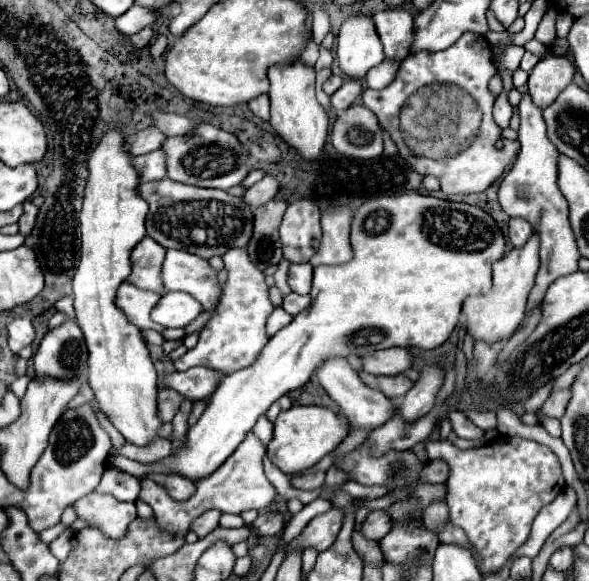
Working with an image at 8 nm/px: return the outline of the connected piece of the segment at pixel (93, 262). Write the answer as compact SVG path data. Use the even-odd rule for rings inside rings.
M111 129L103 135L99 145L89 157L89 181L85 187L85 201L79 215L81 221L81 261L73 277L73 299L75 299L75 323L81 327L87 349L89 349L89 385L95 391L99 407L109 415L111 423L121 431L121 435L135 445L147 445L157 437L161 419L157 415L157 373L149 357L147 343L141 329L133 325L127 315L115 307L117 287L129 277L131 271L131 249L145 237L145 215L147 203L137 195L139 173L133 171L131 157L123 149L123 135Z

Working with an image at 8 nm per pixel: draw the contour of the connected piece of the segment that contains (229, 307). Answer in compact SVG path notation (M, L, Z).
M231 247L223 255L223 261L229 277L223 287L219 307L199 333L199 343L175 361L177 371L187 371L201 365L229 375L233 371L249 367L269 341L265 333L265 323L267 317L273 313L273 305L269 301L269 285L265 283L265 275L251 263L245 247Z

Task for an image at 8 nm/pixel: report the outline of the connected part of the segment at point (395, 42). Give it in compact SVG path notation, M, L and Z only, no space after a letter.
M397 7L397 9L385 9L371 17L377 35L385 47L385 57L403 61L405 55L409 55L409 47L413 41L413 17L409 11Z

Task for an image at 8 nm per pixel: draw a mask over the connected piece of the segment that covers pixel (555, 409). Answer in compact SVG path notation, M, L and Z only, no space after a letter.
M561 389L561 391L555 391L549 395L549 399L543 403L543 407L539 409L539 415L537 415L537 425L541 425L543 417L561 417L567 403L569 403L569 397L571 397L571 391L569 389Z

